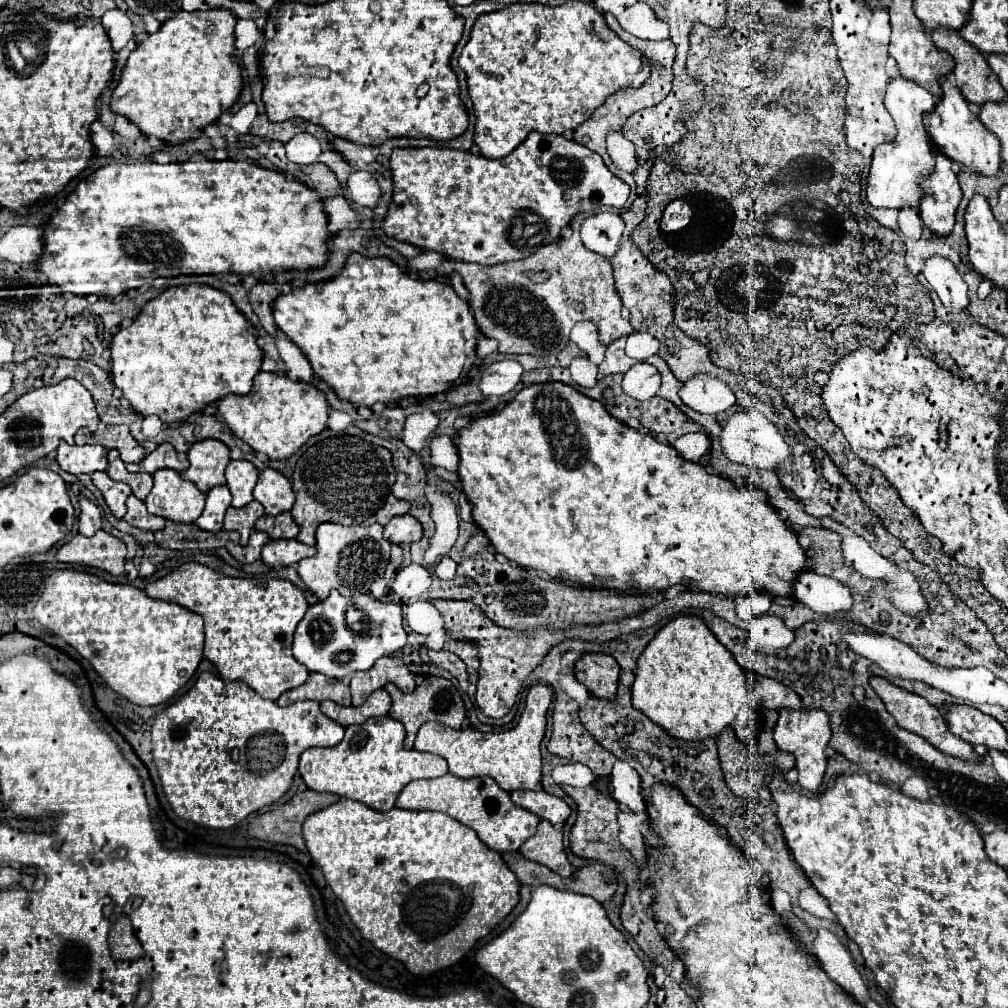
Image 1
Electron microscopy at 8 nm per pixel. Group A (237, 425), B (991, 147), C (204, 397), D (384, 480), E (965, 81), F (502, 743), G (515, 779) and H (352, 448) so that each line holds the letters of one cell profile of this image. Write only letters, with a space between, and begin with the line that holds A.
A
B
C
D H
E
F G

